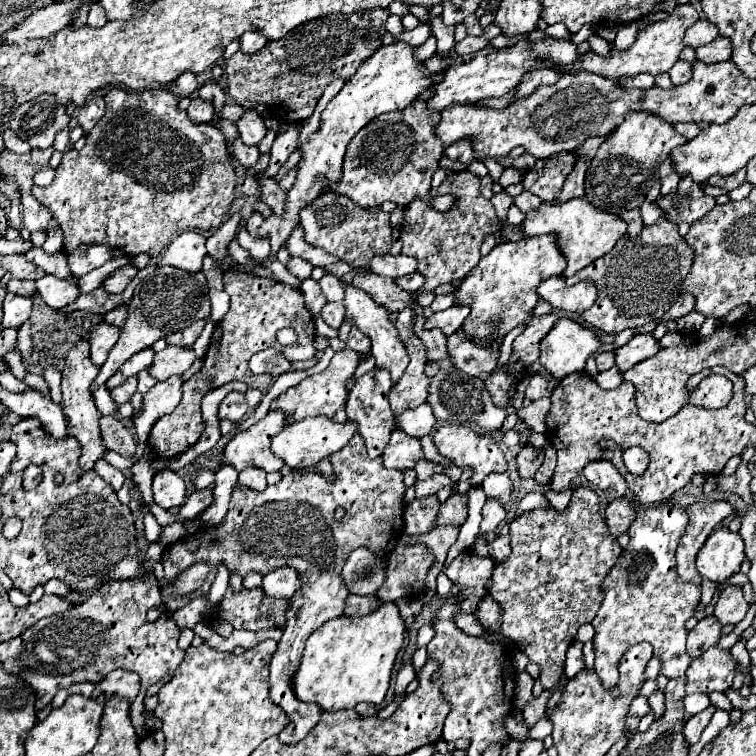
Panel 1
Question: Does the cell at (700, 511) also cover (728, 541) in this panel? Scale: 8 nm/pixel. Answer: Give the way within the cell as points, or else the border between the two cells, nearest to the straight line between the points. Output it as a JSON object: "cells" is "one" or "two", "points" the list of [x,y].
{"cells":"two","points":[[702,578],[702,575],[696,568],[696,556],[703,543],[707,540],[707,537],[719,527]]}

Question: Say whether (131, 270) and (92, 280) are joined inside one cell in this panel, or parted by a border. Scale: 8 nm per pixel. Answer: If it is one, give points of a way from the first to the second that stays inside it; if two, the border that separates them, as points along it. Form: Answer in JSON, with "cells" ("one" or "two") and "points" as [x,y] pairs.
{"cells":"two","points":[[102,286],[103,281],[105,281],[107,277],[110,277],[117,269],[120,269],[121,267],[125,267],[125,265],[130,264]]}

